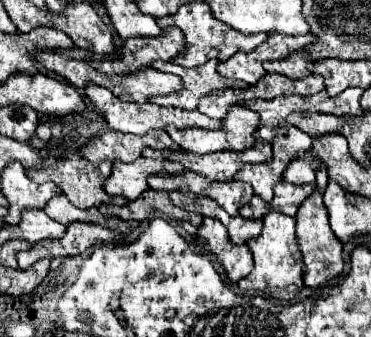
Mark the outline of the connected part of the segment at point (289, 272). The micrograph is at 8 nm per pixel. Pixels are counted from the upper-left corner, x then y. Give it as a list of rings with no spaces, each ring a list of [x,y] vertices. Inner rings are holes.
[[[270,212],[266,218],[262,218],[264,228],[258,238],[250,238],[246,244],[254,254],[254,270],[238,282],[240,290],[260,290],[268,296],[278,296],[288,292],[288,300],[298,294],[304,288],[304,262],[298,252],[298,242],[296,242],[296,220],[292,216],[280,214],[280,212]]]

